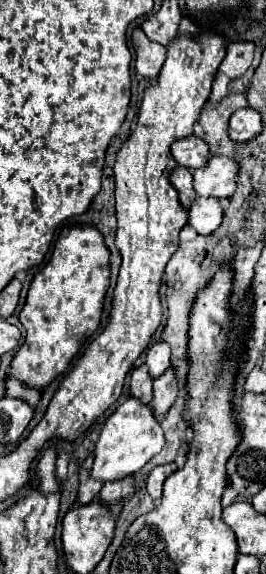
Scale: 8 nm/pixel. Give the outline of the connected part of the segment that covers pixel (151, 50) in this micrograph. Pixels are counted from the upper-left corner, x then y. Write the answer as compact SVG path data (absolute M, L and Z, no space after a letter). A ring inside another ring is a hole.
M135 28L133 30L133 46L135 46L135 52L137 52L137 60L135 60L135 72L139 76L143 76L145 80L149 82L155 82L165 60L167 60L167 48L161 46L161 44L155 44L151 42L143 32L141 28Z

